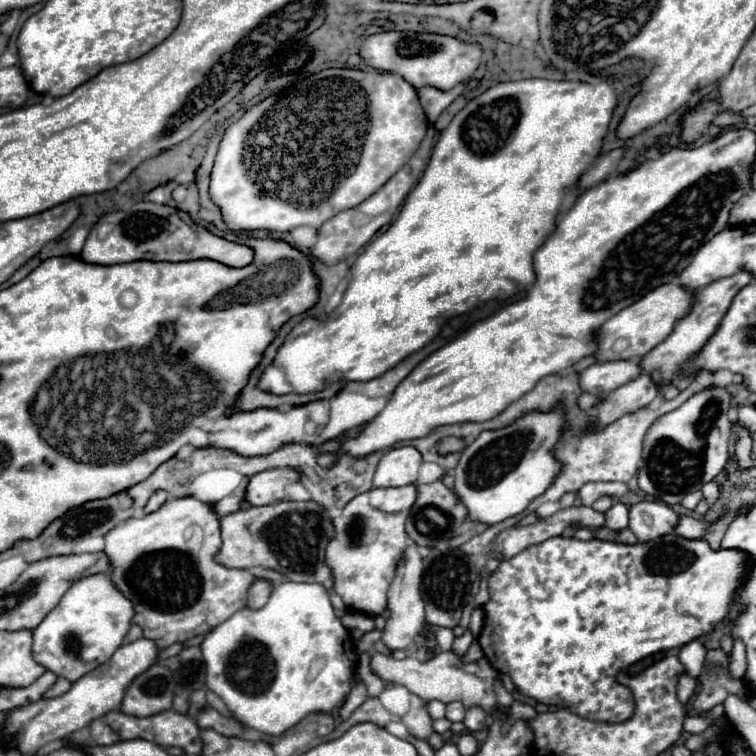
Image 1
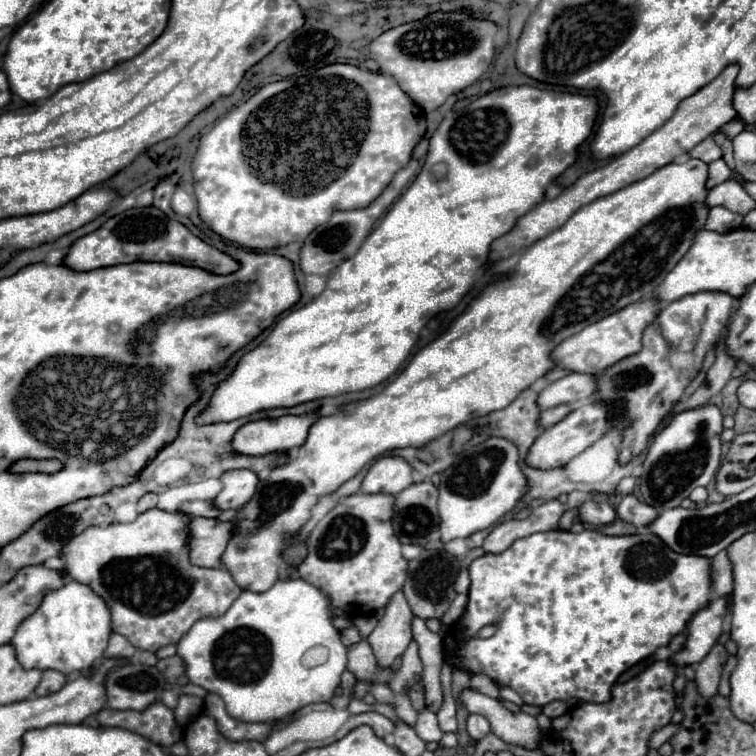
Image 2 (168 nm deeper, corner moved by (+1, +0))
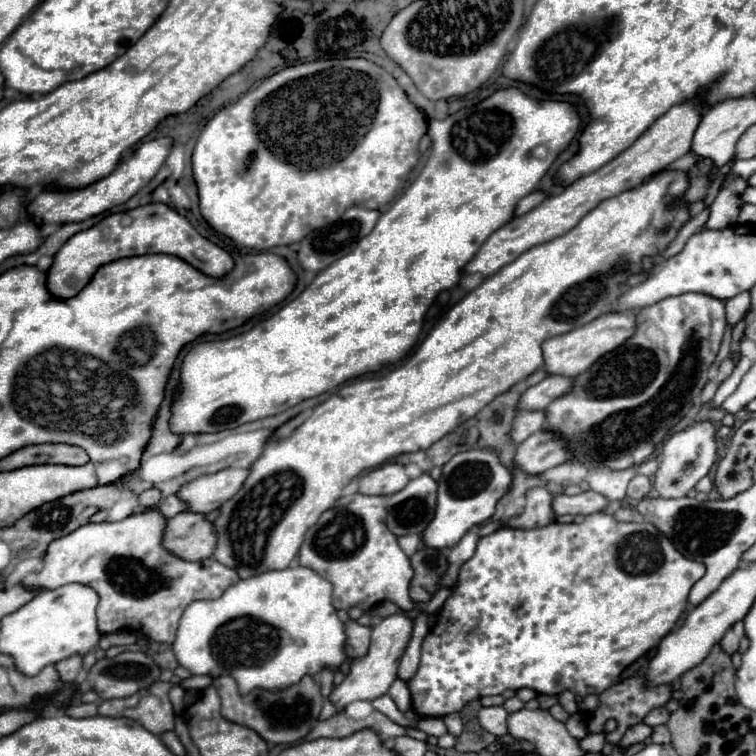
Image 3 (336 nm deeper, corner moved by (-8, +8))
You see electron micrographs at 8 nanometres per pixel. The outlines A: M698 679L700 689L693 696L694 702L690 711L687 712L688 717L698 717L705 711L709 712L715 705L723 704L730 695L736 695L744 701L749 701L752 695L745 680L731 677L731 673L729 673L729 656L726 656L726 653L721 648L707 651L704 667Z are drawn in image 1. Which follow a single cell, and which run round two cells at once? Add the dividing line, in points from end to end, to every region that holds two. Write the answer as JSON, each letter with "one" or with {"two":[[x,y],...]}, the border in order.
{"A":"one"}

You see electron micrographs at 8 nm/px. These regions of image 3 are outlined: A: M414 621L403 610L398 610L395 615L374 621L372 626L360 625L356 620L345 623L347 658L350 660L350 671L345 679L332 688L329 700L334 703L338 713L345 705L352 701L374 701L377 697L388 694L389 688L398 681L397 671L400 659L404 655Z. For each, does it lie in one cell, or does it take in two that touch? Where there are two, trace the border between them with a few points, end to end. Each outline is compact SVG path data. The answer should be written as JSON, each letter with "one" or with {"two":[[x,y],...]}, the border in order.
{"A":{"two":[[372,626],[367,652],[361,657],[350,660]]}}

